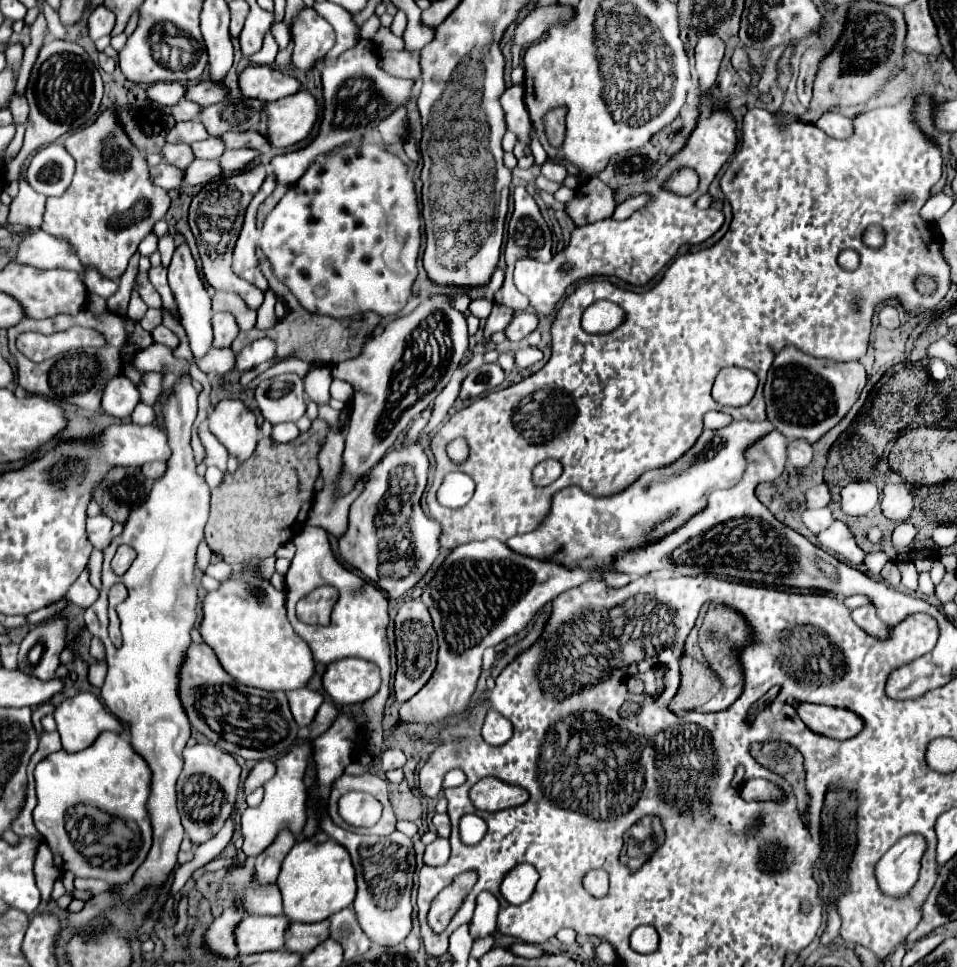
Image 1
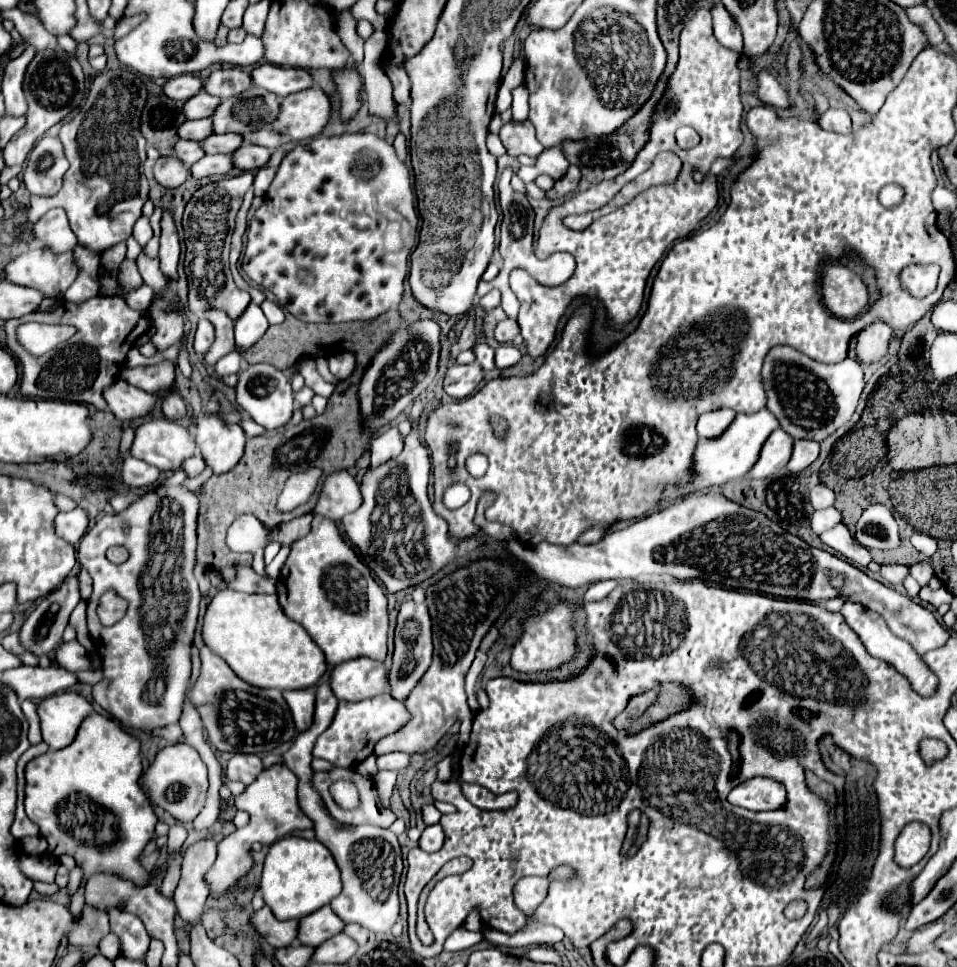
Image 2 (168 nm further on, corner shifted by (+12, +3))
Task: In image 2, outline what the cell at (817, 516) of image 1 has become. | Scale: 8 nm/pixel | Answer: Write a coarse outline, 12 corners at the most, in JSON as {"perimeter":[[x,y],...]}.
{"perimeter":[[835,508],[815,510],[809,526],[815,534],[841,522]]}

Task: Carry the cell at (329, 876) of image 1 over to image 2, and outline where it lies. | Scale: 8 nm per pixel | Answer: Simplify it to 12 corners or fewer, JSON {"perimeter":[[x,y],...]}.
{"perimeter":[[321,842],[271,844],[259,886],[278,919],[300,919],[341,894]]}

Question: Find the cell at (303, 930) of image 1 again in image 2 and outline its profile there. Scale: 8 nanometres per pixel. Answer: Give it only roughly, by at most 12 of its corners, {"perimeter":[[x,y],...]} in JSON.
{"perimeter":[[329,906],[299,920],[297,940],[319,946],[343,930]]}

